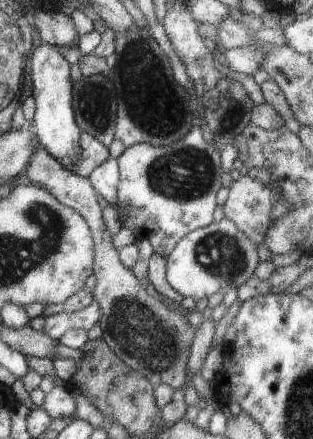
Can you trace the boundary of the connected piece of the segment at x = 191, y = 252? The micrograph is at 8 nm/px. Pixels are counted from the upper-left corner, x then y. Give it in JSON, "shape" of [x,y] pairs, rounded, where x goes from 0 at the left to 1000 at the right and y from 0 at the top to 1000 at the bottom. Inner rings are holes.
{"shape":[[[722,494],[665,517],[610,526],[530,590],[537,645],[597,690],[677,677],[684,667],[712,665],[719,672],[741,649],[764,656],[812,631],[812,615],[831,599],[812,549]]]}

